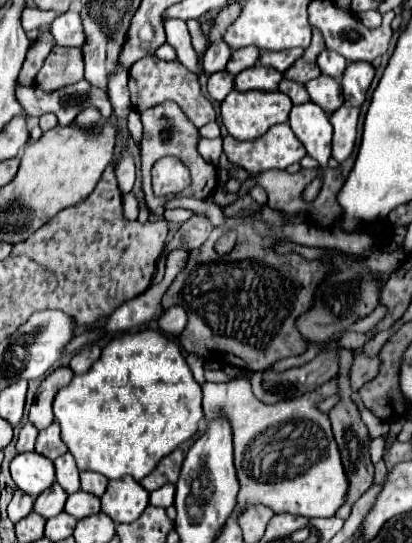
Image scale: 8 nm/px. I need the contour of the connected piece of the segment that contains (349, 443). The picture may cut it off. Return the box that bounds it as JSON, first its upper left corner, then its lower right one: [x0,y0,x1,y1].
[329,349,373,519]

